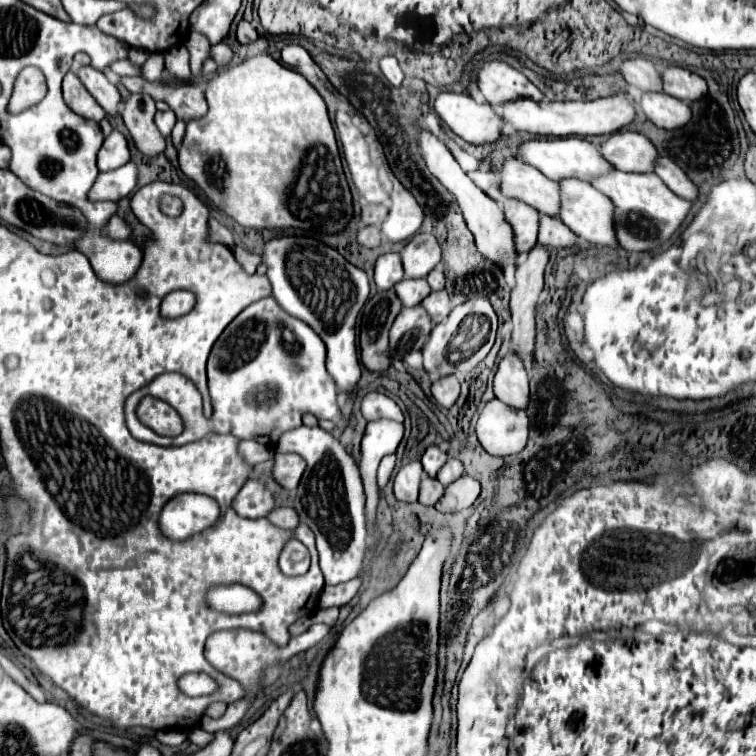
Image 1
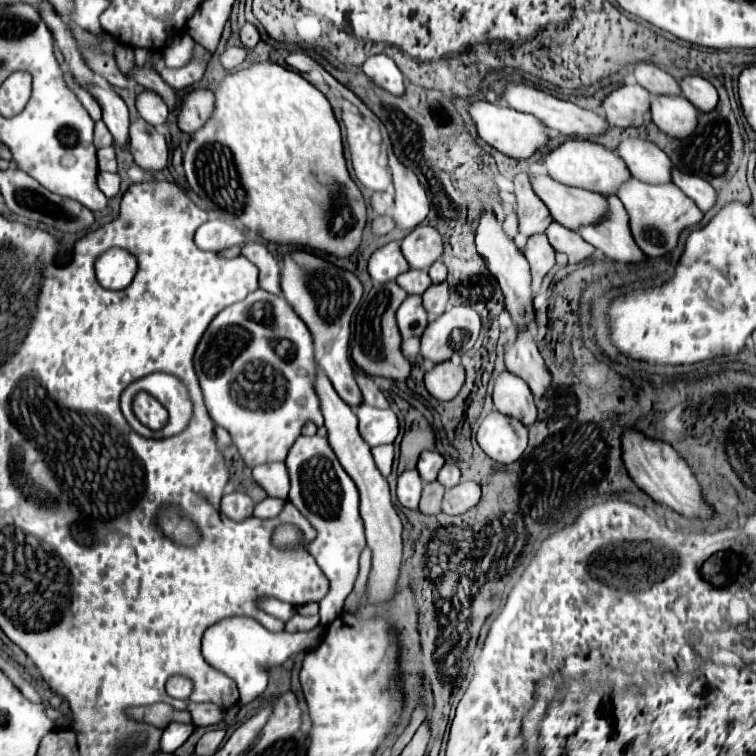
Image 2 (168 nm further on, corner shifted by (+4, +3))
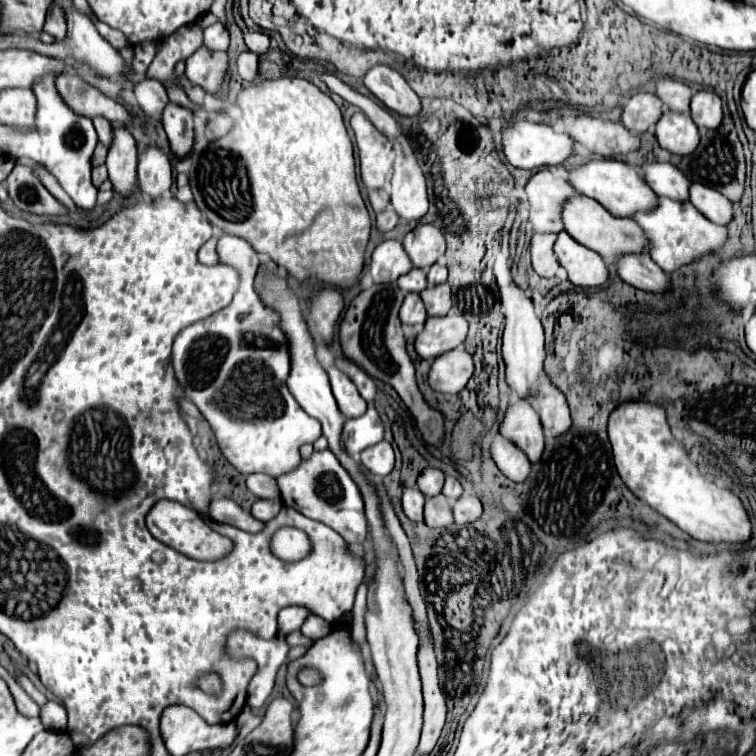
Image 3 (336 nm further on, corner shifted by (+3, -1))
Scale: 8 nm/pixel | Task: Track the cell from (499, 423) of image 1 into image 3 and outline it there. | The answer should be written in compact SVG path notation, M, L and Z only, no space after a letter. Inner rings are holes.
M499 432L491 440L491 458L495 460L497 468L513 482L523 482L529 476L531 462L525 458L523 450L517 450L509 438L501 436Z

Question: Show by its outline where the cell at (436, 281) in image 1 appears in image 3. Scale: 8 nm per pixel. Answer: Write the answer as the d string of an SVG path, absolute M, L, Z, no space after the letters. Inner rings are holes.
M439 262L433 264L427 274L427 282L429 282L429 286L437 286L441 282L447 282L447 266L443 266Z

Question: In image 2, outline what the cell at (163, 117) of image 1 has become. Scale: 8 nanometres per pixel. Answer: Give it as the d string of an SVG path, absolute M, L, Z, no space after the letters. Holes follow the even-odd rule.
M144 90L136 96L136 110L140 118L152 126L162 126L168 118L166 102L152 90Z

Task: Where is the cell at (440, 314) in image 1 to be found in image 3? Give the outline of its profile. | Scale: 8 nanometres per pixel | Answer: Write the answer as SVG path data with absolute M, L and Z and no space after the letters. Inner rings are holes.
M437 284L433 288L427 288L421 292L421 298L429 316L445 316L451 308L451 286Z

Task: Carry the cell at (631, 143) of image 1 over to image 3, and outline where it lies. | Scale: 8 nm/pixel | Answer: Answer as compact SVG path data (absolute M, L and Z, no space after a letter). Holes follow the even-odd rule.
M647 162L639 166L645 182L657 196L685 202L689 198L689 180L669 162Z

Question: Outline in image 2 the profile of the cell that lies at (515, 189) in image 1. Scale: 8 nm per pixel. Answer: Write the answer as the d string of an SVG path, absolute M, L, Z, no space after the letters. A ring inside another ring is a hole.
M530 174L538 198L548 206L552 218L568 230L578 232L582 226L596 224L606 218L608 202L604 196L560 184L548 174Z

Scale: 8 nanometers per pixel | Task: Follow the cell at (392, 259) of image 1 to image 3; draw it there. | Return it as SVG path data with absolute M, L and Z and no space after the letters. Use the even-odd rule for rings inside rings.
M385 240L373 250L371 276L373 276L373 282L377 284L395 282L399 276L403 276L411 268L413 264L399 240Z

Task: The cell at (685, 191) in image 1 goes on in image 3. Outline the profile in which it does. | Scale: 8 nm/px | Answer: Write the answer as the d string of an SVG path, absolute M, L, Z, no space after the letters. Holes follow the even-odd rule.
M693 182L689 188L689 202L711 222L715 224L727 224L733 216L733 204L719 194L717 190L703 186L699 182Z

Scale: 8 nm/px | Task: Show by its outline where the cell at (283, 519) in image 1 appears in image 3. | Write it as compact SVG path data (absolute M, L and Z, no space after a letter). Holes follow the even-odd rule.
M273 498L273 500L257 500L251 508L251 514L261 520L261 522L269 522L277 512L281 510L281 500Z

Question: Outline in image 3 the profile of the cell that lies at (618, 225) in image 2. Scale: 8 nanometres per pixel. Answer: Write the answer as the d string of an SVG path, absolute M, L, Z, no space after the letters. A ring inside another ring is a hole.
M647 252L641 254L625 254L617 260L617 274L621 280L627 284L645 290L645 292L655 292L661 294L669 286L669 276L663 272Z

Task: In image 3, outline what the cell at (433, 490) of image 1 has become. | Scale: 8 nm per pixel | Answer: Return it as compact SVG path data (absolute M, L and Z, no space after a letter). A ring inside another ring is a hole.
M443 494L427 498L425 502L425 524L431 528L445 528L453 524L451 504Z

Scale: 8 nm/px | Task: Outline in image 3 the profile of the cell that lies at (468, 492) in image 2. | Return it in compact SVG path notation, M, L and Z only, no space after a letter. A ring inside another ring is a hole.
M463 494L461 498L457 498L453 502L453 516L455 516L455 524L459 524L459 526L477 520L481 516L481 512L483 512L481 500L473 494Z

